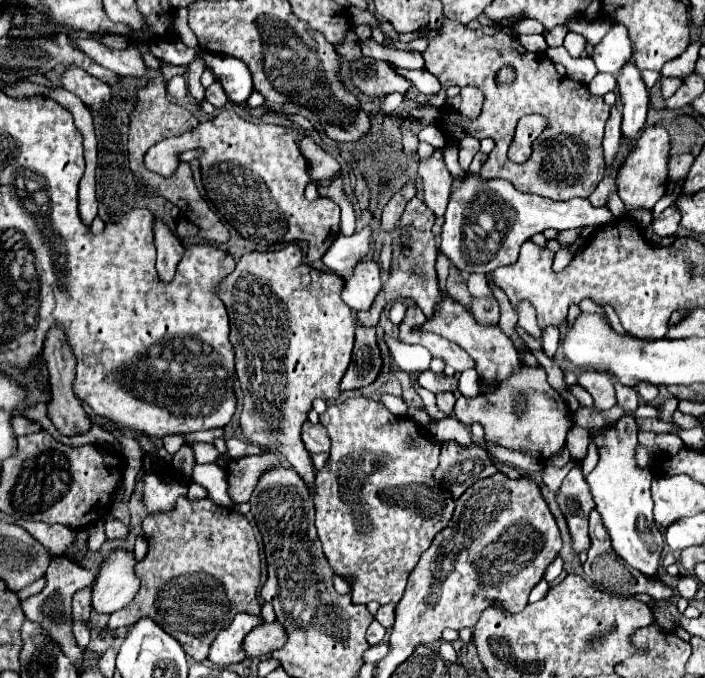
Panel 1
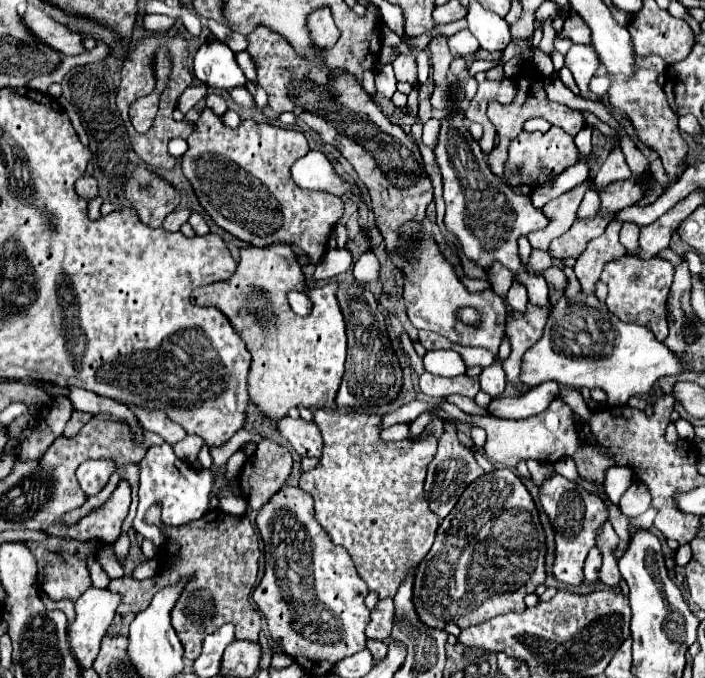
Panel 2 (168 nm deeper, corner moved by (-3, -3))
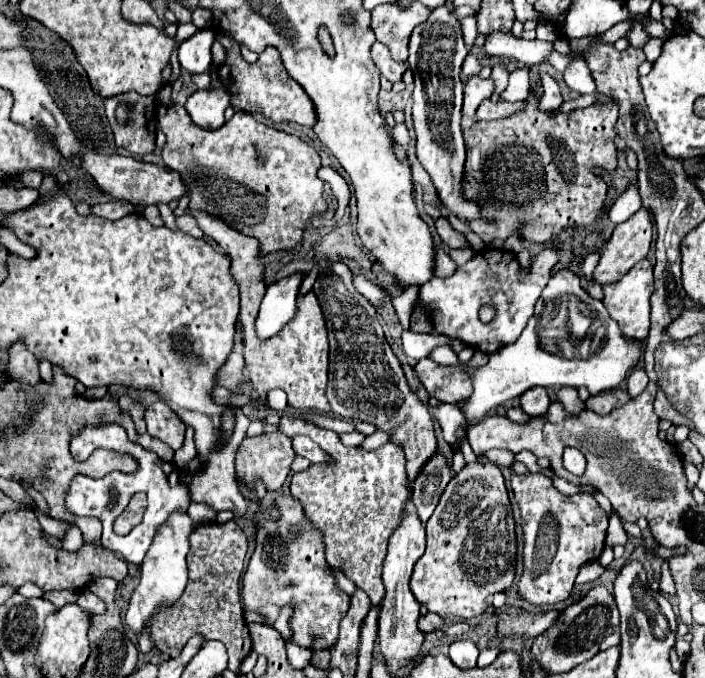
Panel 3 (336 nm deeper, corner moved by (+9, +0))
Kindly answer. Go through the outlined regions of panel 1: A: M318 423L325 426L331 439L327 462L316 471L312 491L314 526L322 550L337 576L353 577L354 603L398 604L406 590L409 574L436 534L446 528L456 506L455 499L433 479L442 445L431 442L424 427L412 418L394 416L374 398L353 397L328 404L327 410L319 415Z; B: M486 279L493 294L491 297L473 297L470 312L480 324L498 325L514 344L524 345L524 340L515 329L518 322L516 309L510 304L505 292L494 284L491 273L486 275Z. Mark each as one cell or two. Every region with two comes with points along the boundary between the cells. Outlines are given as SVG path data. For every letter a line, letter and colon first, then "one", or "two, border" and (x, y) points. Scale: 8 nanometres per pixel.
A: one
B: two, border (492, 296), (496, 299), (499, 306), (498, 324)

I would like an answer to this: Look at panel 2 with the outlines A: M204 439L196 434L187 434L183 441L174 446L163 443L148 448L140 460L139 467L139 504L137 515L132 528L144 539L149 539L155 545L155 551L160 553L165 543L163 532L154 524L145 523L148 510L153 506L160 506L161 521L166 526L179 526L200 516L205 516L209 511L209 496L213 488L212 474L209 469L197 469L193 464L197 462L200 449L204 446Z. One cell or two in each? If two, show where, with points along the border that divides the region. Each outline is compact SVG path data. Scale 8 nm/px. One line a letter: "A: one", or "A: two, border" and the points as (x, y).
A: two, border (173, 446), (173, 451), (177, 456), (192, 464)

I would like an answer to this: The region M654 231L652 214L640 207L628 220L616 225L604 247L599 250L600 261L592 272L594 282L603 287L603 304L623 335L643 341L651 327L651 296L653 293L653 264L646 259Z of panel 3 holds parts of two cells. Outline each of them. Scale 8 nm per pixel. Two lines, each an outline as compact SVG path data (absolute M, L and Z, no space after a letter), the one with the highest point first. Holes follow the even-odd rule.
M640 207L628 220L616 225L616 228L612 230L612 234L610 234L610 238L605 241L604 247L601 247L599 250L600 261L592 272L594 282L600 284L601 287L614 284L618 280L621 280L640 260L646 259L646 255L649 254L650 245L653 241L653 231L652 214L643 207Z
M647 259L640 260L621 280L604 285L603 304L612 320L620 326L623 335L643 341L651 327L651 296L653 293L653 264Z

